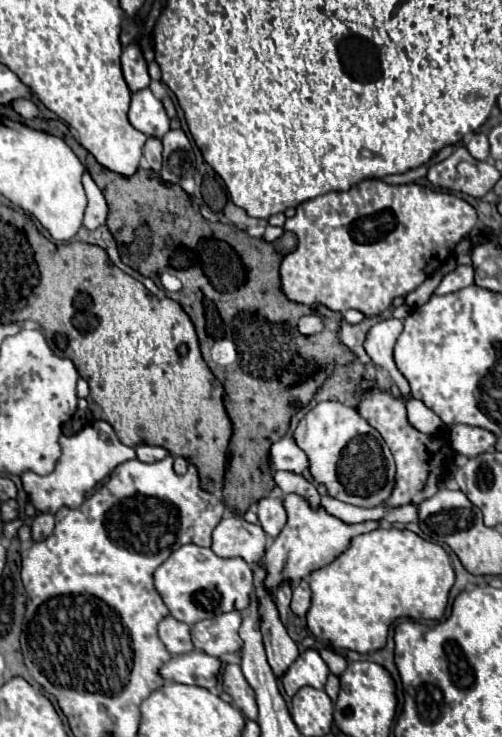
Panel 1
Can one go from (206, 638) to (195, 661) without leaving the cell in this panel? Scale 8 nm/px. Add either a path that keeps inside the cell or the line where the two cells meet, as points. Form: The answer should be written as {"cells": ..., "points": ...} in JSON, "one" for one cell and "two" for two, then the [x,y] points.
{"cells":"two","points":[[194,649],[196,649],[196,651],[203,651],[205,654],[210,654],[211,656],[223,658]]}

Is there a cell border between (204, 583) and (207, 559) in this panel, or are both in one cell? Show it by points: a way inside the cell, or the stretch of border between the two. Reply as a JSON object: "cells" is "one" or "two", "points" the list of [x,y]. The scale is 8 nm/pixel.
{"cells":"one","points":[[207,571]]}

